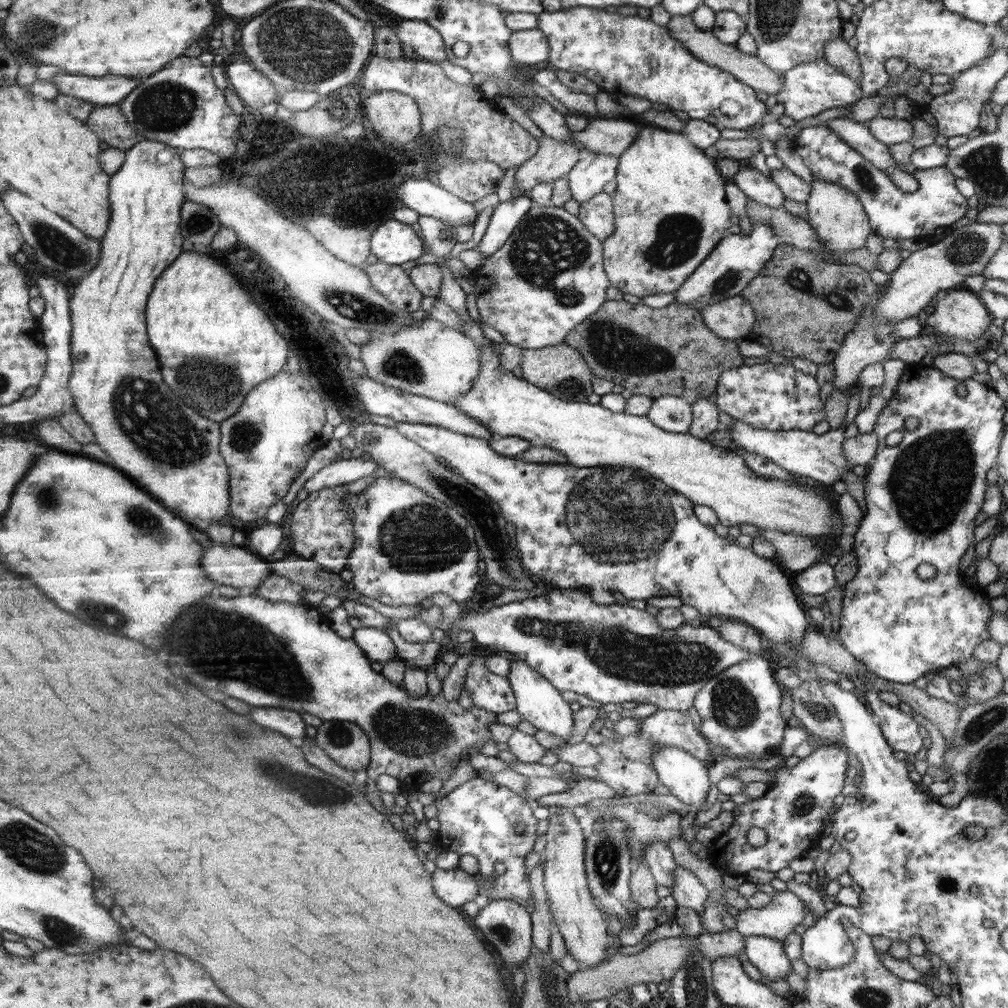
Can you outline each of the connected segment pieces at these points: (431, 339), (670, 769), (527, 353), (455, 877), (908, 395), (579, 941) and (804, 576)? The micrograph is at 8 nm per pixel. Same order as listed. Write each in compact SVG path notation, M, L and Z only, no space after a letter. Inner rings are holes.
M423 315L416 325L394 333L370 331L370 339L360 346L360 358L366 374L376 382L410 394L454 404L456 397L472 390L480 377L480 346L472 338Z
M665 747L654 750L652 765L660 775L660 782L669 788L670 794L692 806L692 811L704 810L710 776L704 761L694 758L686 750Z
M565 342L536 350L522 349L522 360L519 365L524 379L536 386L543 387L544 390L551 391L556 398L586 402L586 398L593 393L594 386L590 386L590 382L594 381L587 360L579 350L568 346Z
M460 868L436 869L434 890L440 892L440 898L448 905L461 908L466 902L472 902L478 896L478 884L475 875L470 875Z
M906 364L904 373L896 386L896 393L888 400L884 409L880 411L880 416L876 421L875 434L878 436L878 448L873 462L867 467L865 474L866 485L864 486L864 500L866 501L866 514L863 515L860 527L855 535L852 551L858 559L858 571L856 576L846 584L843 592L842 612L840 615L840 630L838 630L838 640L842 646L855 656L860 662L863 662L870 672L876 676L899 682L900 684L910 684L918 677L926 674L933 675L938 670L948 670L952 672L957 666L966 662L976 652L976 646L983 640L990 638L988 632L988 621L993 610L989 604L986 592L976 591L969 588L964 580L964 573L960 571L960 558L964 556L966 550L972 545L974 538L975 524L981 520L981 509L985 500L987 490L987 474L991 468L995 468L998 461L999 446L1003 439L1005 424L1002 417L1006 414L1007 408L1004 407L1004 399L994 391L990 384L978 382L974 379L959 380L944 374L931 365ZM906 418L918 418L918 426L915 430L908 430ZM890 432L902 432L903 438L900 444L891 447L886 444L886 436ZM928 562L936 568L936 576L929 580L921 579L916 573L916 568Z
M558 806L558 813L556 813L554 815L550 815L549 818L550 818L550 821L548 821L549 825L548 825L547 831L545 832L545 834L546 834L546 847L541 852L541 854L543 855L542 858L544 860L544 880L543 880L543 883L544 883L544 888L546 889L547 899L549 902L549 910L552 913L552 916L554 919L553 920L553 926L554 926L554 929L557 929L560 932L560 934L563 936L564 941L566 942L566 949L568 949L568 952L570 952L572 957L574 957L574 959L577 961L580 969L593 968L594 966L599 966L602 962L605 961L606 954L604 954L604 950L606 950L606 944L609 944L609 947L610 947L610 943L608 943L608 938L606 938L606 926L604 926L603 911L600 910L600 908L598 907L598 904L596 904L595 897L591 892L590 883L588 882L588 879L587 879L586 862L584 862L584 856L585 856L584 848L586 848L586 836L584 836L584 832L582 831L582 828L580 827L580 822L578 821L578 818L574 815L572 808L569 808L567 806Z
M818 563L794 575L796 590L809 596L824 595L836 586L834 569L829 563Z

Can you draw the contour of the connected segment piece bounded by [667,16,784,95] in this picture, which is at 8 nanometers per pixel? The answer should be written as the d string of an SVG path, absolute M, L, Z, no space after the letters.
M691 16L672 17L667 28L669 29L669 36L680 42L680 45L685 50L688 50L690 54L694 55L700 61L720 68L720 70L728 71L728 74L735 75L740 82L751 86L756 91L767 92L769 95L782 91L782 85L784 85L782 74L772 70L767 63L758 59L757 56L743 54L736 45L728 45L716 38L711 32L703 31L700 27L695 26L695 22Z

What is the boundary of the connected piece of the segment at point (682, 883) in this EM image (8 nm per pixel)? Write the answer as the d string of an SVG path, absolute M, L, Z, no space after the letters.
M676 864L674 870L674 886L671 895L674 897L678 906L685 906L695 910L698 915L704 912L704 902L706 902L709 891L698 880L698 876L684 866Z

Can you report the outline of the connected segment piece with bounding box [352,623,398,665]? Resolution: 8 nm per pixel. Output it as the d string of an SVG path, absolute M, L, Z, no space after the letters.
M355 623L355 630L352 636L353 641L364 649L365 654L371 660L386 664L388 660L397 658L395 644L384 629L364 627Z

